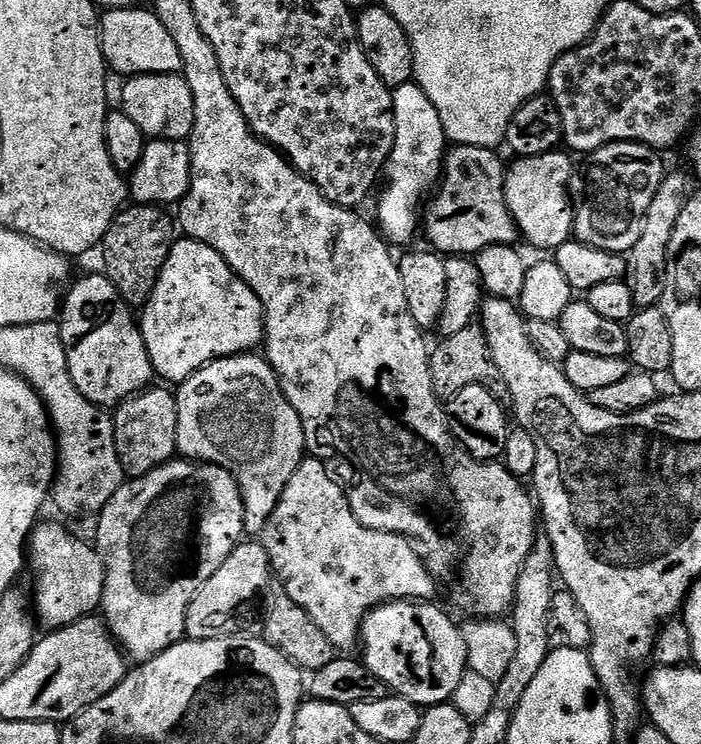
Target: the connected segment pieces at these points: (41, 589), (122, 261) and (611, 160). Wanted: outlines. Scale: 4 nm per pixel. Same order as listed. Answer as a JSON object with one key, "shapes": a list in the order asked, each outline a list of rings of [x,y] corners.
{"shapes":[[[[37,523],[32,529],[31,537],[26,545],[30,557],[30,572],[36,579],[36,600],[34,596],[34,616],[39,627],[44,630],[65,628],[82,618],[93,615],[104,602],[104,563],[100,553],[91,543],[79,540],[72,532],[67,532],[60,524]]],[[[151,204],[125,207],[116,215],[102,241],[103,271],[110,282],[114,282],[118,294],[122,294],[125,302],[136,310],[143,309],[152,297],[166,258],[178,239],[178,228],[173,217],[171,220],[164,212],[167,211],[163,207]]],[[[607,144],[587,157],[588,165],[584,168],[584,201],[579,201],[574,212],[572,231],[575,239],[586,246],[594,246],[598,250],[631,252],[634,242],[642,235],[642,226],[646,218],[646,210],[650,210],[650,202],[654,202],[654,194],[658,194],[658,186],[664,181],[666,167],[659,151],[648,148],[644,144]]]]}

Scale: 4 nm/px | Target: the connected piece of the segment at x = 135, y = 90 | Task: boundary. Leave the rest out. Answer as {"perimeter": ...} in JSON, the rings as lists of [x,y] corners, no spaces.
{"perimeter":[[[146,74],[123,81],[119,107],[143,130],[145,137],[187,141],[194,130],[194,94],[180,74]]]}

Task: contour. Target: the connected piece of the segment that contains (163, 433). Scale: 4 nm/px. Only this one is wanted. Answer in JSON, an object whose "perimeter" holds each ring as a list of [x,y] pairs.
{"perimeter":[[[149,387],[143,392],[124,400],[112,416],[117,456],[125,477],[145,476],[158,466],[167,464],[177,455],[176,431],[180,428],[180,415],[176,405],[176,394],[171,387]]]}

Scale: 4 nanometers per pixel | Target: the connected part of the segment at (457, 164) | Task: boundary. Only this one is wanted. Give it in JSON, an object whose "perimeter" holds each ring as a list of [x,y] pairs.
{"perimeter":[[[458,144],[447,149],[444,157],[442,179],[435,189],[436,201],[425,207],[422,212],[422,232],[428,235],[428,240],[437,253],[448,256],[475,257],[477,252],[486,250],[491,244],[515,245],[518,240],[516,223],[506,206],[504,193],[505,161],[500,161],[499,151],[482,146],[466,146]]]}

